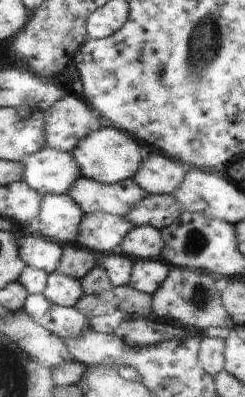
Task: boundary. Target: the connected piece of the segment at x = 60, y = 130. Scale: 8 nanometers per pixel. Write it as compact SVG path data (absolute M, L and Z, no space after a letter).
M73 93L45 113L47 146L72 154L85 138L108 125L88 101Z

